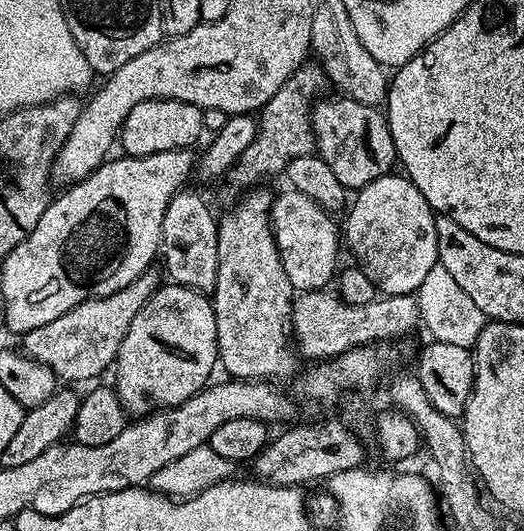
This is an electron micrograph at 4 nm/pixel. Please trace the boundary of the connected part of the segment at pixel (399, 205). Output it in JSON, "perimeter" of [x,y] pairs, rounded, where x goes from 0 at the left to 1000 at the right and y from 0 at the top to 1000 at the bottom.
{"perimeter":[[[769,328],[721,335],[674,369],[653,414],[653,452],[679,480],[677,495],[731,556],[788,556],[836,493],[834,401]]]}

